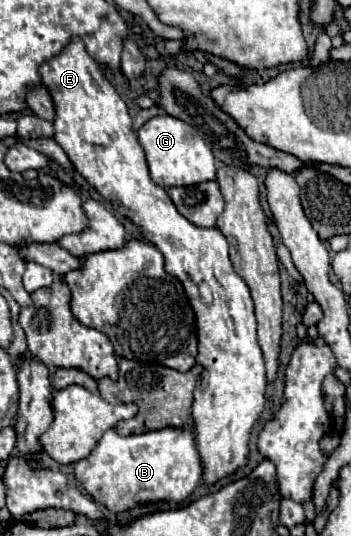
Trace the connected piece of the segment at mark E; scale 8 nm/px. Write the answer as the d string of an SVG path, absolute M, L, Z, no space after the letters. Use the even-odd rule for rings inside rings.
M72 36L70 44L44 62L40 68L42 86L48 88L56 118L54 118L54 140L72 160L74 168L108 200L112 202L122 216L130 218L136 226L140 226L142 234L152 242L162 254L164 254L164 268L168 274L176 276L186 290L186 296L190 298L190 304L196 312L196 324L198 324L198 362L202 364L204 372L200 374L198 386L194 390L194 406L192 406L192 418L194 418L194 432L198 440L198 452L204 460L204 482L214 484L222 476L232 474L236 468L244 466L248 462L248 438L250 430L260 418L260 412L264 410L264 392L266 392L266 370L264 370L264 358L262 350L258 346L256 338L256 318L254 318L254 304L252 296L248 292L248 286L244 280L234 272L230 260L228 260L228 242L224 234L218 228L198 228L192 222L188 222L172 204L168 190L154 184L148 172L148 164L144 158L144 150L136 140L136 134L132 130L132 118L128 114L128 108L120 94L116 92L114 84L106 78L100 64L88 54L84 42L80 36ZM206 282L212 288L212 304L206 306L200 300L198 284Z

